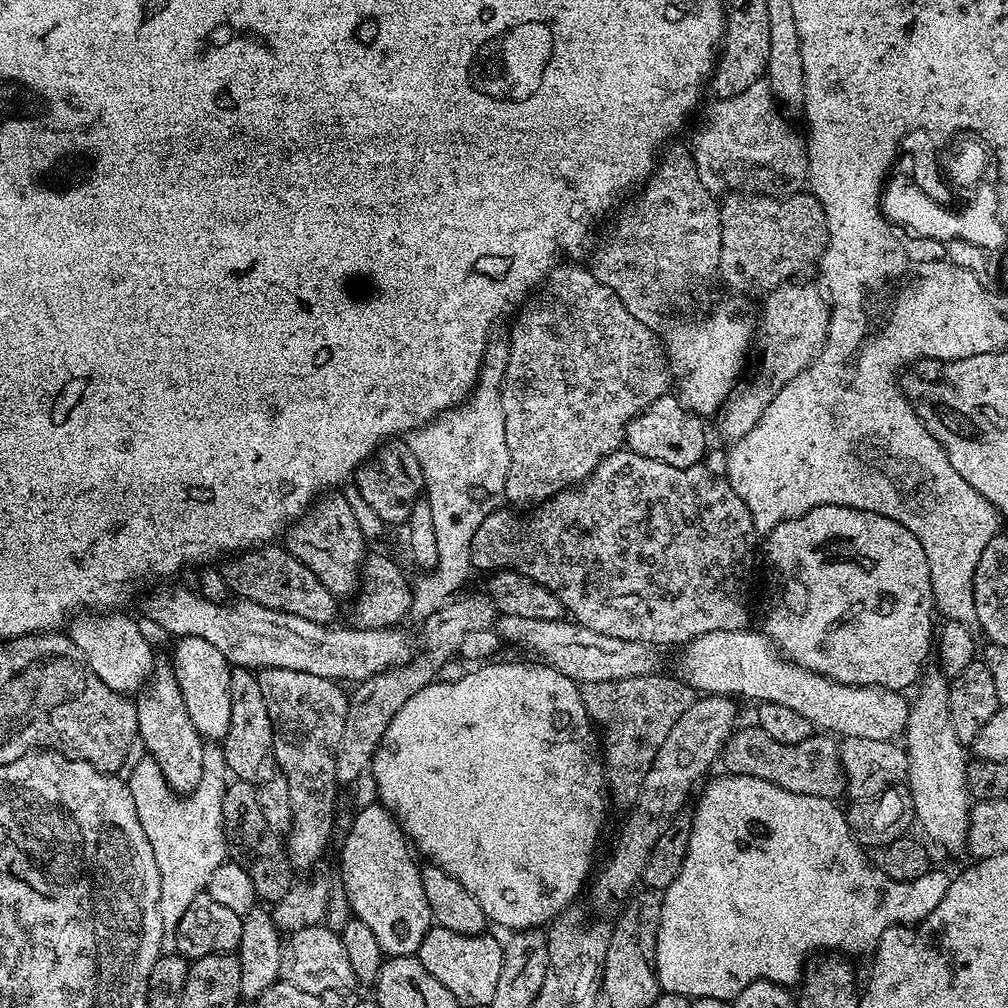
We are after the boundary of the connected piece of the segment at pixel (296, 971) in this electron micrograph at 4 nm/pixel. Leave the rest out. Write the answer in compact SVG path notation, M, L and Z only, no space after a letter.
M328 926L304 928L301 932L291 933L283 941L281 956L280 980L298 986L298 990L306 990L306 994L319 997L326 990L346 992L357 987L354 970L346 955L346 946L342 946L340 941L340 932L331 932Z

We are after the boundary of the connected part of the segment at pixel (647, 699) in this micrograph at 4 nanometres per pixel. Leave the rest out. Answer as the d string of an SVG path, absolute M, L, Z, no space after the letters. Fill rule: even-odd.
M644 674L632 679L614 680L610 683L588 683L581 687L580 697L586 706L588 717L598 729L602 741L602 759L606 788L616 800L635 802L643 786L646 774L650 772L652 760L658 757L662 744L666 742L674 724L690 710L688 692L691 684L679 677L668 675L662 680L652 680ZM660 720L660 728L652 723ZM648 723L645 728L640 724ZM652 736L652 740L648 740Z

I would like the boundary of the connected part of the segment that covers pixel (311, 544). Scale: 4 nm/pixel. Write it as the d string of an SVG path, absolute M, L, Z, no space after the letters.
M340 490L321 495L286 532L288 551L293 552L318 578L318 582L322 582L322 586L337 598L343 598L351 590L352 583L361 579L362 565L366 560L364 546L366 539Z

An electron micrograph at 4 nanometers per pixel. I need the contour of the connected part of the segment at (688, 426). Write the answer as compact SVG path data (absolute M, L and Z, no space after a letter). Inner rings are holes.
M669 394L656 400L645 412L640 412L626 426L624 441L627 451L634 454L642 454L642 458L654 458L658 462L666 462L666 466L678 466L679 468L695 468L701 463L704 451L708 448L708 432L704 429L705 421L691 412L679 395Z

